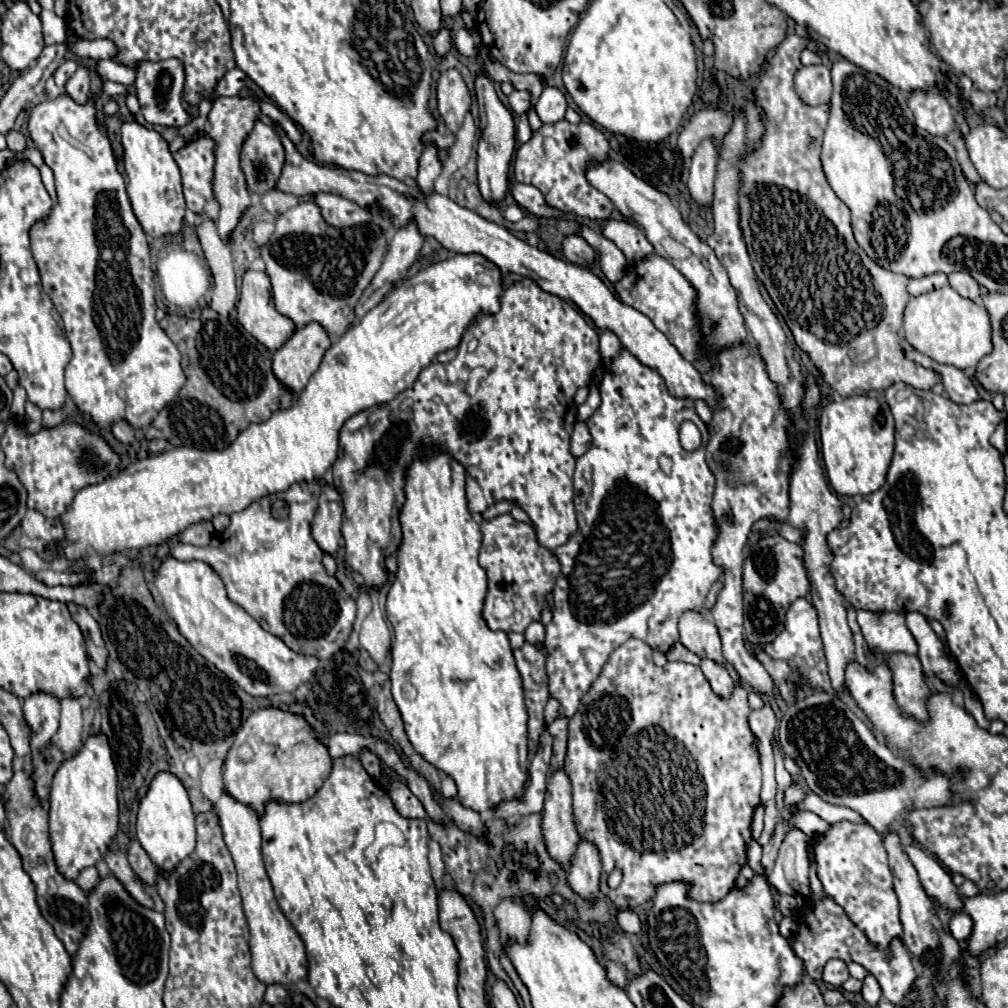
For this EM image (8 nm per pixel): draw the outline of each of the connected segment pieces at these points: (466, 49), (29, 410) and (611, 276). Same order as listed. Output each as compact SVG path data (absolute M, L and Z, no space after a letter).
M460 28L460 30L456 32L456 36L454 36L454 46L456 46L456 50L458 50L460 54L464 54L464 56L470 56L470 58L474 58L474 56L478 54L478 50L476 50L478 42L480 42L480 36L478 36L476 30Z
M30 400L26 402L26 420L28 420L28 430L38 432L42 428L42 410L32 404Z
M584 228L582 236L600 254L600 268L602 268L604 276L612 284L616 284L624 276L624 272L626 272L624 254L616 248L616 244L612 244L612 240L606 240L598 232L594 232L592 228Z

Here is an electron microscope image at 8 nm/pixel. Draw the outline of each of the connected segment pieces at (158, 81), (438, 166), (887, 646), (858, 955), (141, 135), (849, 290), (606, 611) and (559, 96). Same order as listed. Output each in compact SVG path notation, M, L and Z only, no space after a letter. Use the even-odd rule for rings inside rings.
M170 58L162 62L144 62L138 68L136 80L136 98L140 104L140 114L148 124L162 126L162 128L172 128L172 126L184 126L190 122L188 112L182 106L182 88L184 88L184 66L180 60Z
M424 142L424 150L422 156L418 160L418 174L414 178L416 188L428 196L434 192L434 180L440 176L442 172L442 162L438 158L438 146L434 142Z
M860 610L858 624L872 652L904 652L904 654L918 652L916 640L908 632L904 624L904 614L900 612Z
M810 896L808 904L794 912L794 920L796 920L796 932L790 944L796 956L804 960L806 974L812 980L818 982L822 978L822 968L832 958L840 958L844 962L858 962L876 976L886 1000L890 1000L896 1006L904 1004L904 992L912 988L912 980L916 980L916 972L910 962L910 954L900 938L894 938L886 950L874 946L866 938L866 934L846 916L844 908L826 896L822 896L820 902L814 902L814 896Z
M134 120L120 126L120 142L124 148L126 192L142 230L154 238L178 234L182 230L186 202L182 196L180 170L168 150L168 142L162 138L160 132L148 130Z
M788 34L776 48L772 60L766 64L756 88L756 100L766 110L766 134L760 148L740 164L740 226L754 272L784 316L796 344L812 358L822 372L824 382L838 390L840 396L846 398L854 392L862 394L884 390L894 382L904 382L920 390L932 390L932 386L940 382L940 374L910 362L900 350L898 332L902 328L902 312L910 298L906 292L908 278L880 268L856 244L850 228L850 210L832 192L822 172L820 148L830 106L808 106L794 92L794 74L800 68L800 52L808 46L808 42L810 38Z
M620 350L614 358L610 360L602 360L602 380L600 380L600 406L598 410L586 420L586 426L592 434L592 446L588 448L588 452L584 456L580 456L576 460L576 470L574 470L574 506L576 506L576 518L578 518L578 530L568 538L566 544L558 546L554 550L554 554L560 560L562 572L556 580L554 586L554 616L552 622L546 626L546 642L544 642L544 650L548 654L546 660L546 670L548 670L548 678L550 678L550 696L556 698L562 708L564 708L564 716L572 716L580 704L580 696L584 696L584 692L590 688L592 680L596 680L596 676L600 674L600 668L606 664L608 656L612 654L612 650L616 650L620 644L624 644L628 638L640 638L644 640L648 646L658 648L660 652L668 652L670 646L674 642L678 642L678 628L676 628L676 620L682 616L682 612L686 610L700 610L706 594L710 592L712 584L720 578L720 568L716 568L716 564L712 564L712 540L716 540L716 526L712 524L712 510L710 510L710 502L712 502L712 472L708 472L708 464L704 460L704 444L708 444L708 428L706 424L700 420L700 416L694 410L694 402L690 398L674 398L670 396L664 378L650 366L642 364L640 360L636 360L628 350ZM684 420L690 420L698 426L698 430L702 432L702 446L696 448L694 452L686 452L680 446L678 440L678 432L680 432L680 424ZM660 456L668 456L672 460L672 468L666 474L660 466L658 466L658 458Z
M546 86L536 102L536 112L540 116L542 122L546 124L552 124L552 122L558 122L564 118L564 112L566 112L566 98L564 94L554 88L554 86Z

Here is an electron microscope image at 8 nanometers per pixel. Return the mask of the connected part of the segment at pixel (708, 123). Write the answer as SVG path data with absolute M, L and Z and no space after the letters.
M704 108L696 112L678 136L678 148L682 156L690 158L692 152L696 150L696 144L700 144L704 136L716 136L716 142L720 144L724 138L724 132L728 132L732 124L732 116L734 116L732 112L714 110L714 108Z

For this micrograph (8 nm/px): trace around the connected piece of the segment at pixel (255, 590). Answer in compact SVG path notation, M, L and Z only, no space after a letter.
M296 482L286 492L282 492L282 500L288 504L288 518L276 520L270 514L270 504L276 500L276 496L264 496L256 502L252 502L242 512L236 512L230 516L230 526L216 534L206 548L196 548L192 544L174 544L172 556L178 560L204 560L210 564L222 578L228 598L236 604L240 604L266 632L282 638L282 642L306 656L316 656L318 660L330 660L334 654L342 650L342 646L348 642L352 624L356 618L356 602L344 592L340 582L334 576L328 576L322 566L322 550L312 540L310 524L312 516L316 512L316 496L320 494L318 482Z

